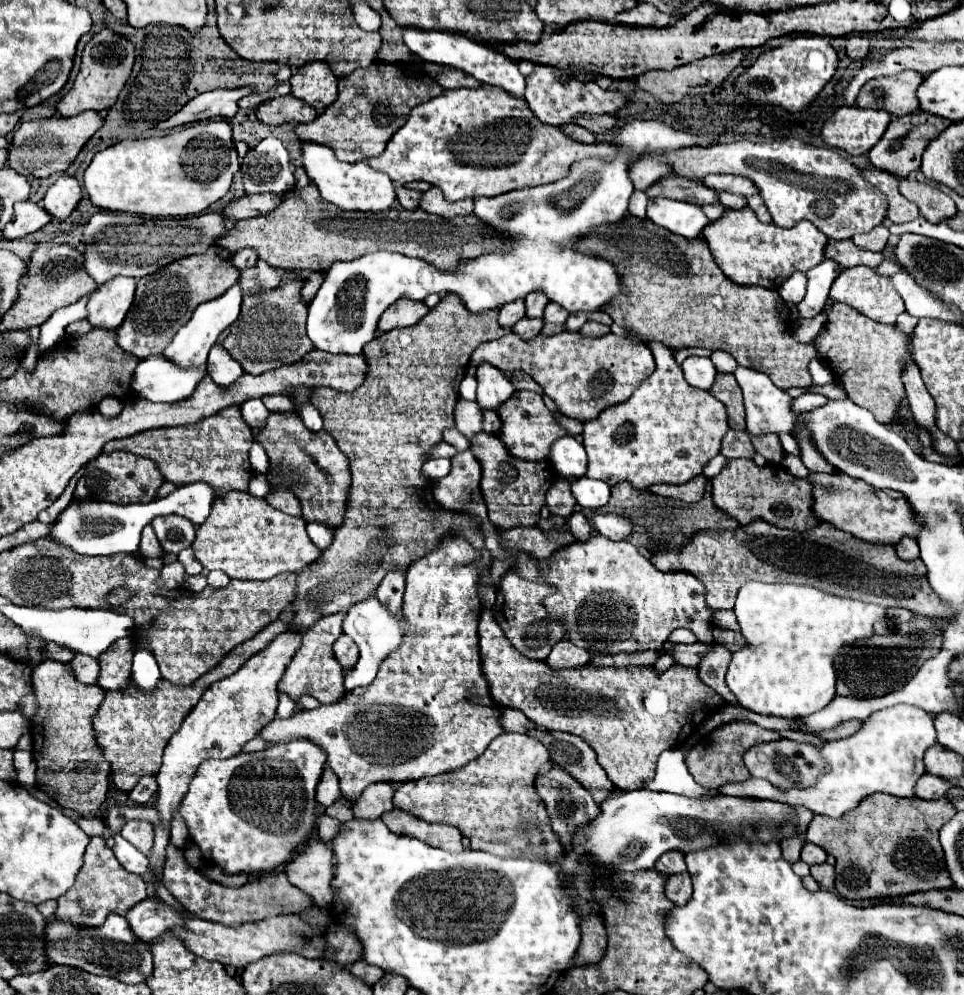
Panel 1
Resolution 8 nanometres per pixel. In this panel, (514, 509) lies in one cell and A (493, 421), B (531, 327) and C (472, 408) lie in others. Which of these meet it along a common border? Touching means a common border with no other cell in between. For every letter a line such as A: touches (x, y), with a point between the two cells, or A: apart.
A: touches (489, 432)
B: apart
C: touches (476, 435)

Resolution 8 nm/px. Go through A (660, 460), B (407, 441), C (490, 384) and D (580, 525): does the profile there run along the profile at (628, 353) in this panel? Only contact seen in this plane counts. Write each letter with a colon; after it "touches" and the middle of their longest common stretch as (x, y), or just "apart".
A: touches (634, 389)
B: touches (488, 341)
C: touches (494, 366)
D: apart

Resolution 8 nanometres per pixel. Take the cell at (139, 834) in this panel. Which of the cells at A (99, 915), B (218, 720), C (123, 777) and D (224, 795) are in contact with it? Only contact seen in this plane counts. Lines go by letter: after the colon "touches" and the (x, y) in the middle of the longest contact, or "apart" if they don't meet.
A: apart
B: touches (153, 840)
C: apart
D: apart

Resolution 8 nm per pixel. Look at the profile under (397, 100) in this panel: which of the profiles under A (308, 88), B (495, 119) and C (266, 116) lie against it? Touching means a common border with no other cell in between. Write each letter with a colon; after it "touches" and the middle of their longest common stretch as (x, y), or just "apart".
A: touches (335, 100)
B: touches (403, 124)
C: touches (308, 122)

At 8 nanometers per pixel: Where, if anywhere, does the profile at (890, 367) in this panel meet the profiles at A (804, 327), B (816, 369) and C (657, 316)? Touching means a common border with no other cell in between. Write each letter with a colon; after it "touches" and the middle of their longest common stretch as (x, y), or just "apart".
A: touches (824, 323)
B: touches (828, 366)
C: touches (816, 348)

